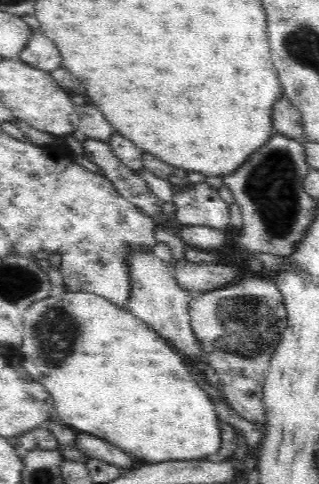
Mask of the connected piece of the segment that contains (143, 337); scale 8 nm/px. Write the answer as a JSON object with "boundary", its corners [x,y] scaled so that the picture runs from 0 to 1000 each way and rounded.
{"boundary":[[[207,597],[201,603],[179,603],[169,612],[116,620],[82,643],[72,655],[75,694],[66,731],[75,738],[72,762],[103,777],[147,812],[160,816],[166,835],[179,843],[185,868],[197,878],[226,884],[235,893],[279,895],[282,899],[335,909],[373,926],[386,926],[404,938],[423,938],[467,955],[524,955],[524,950],[618,950],[677,936],[693,926],[693,888],[671,831],[633,806],[633,791],[618,783],[611,771],[596,762],[586,744],[524,702],[517,702],[483,678],[458,665],[429,657],[398,636],[370,634],[342,618],[304,612],[285,603],[229,603]]]}

